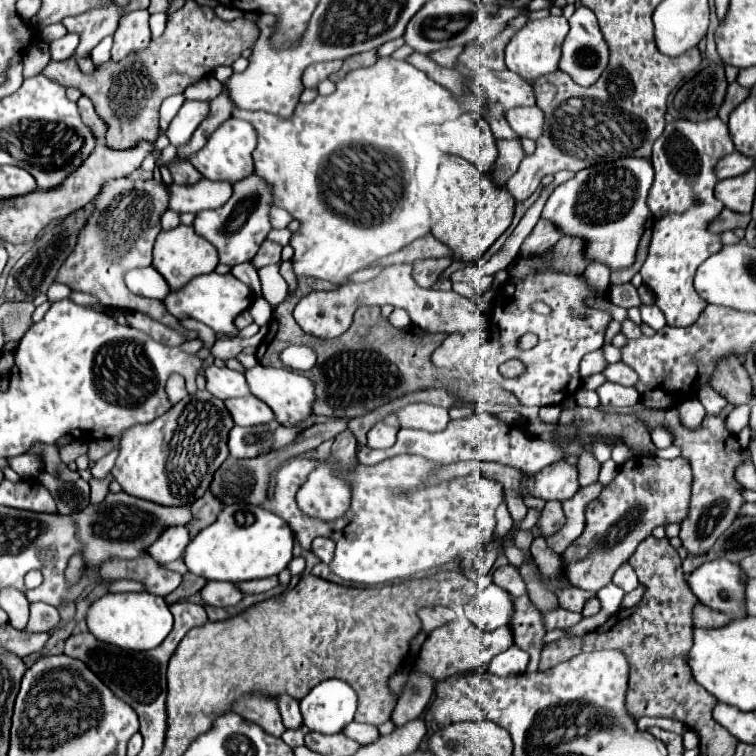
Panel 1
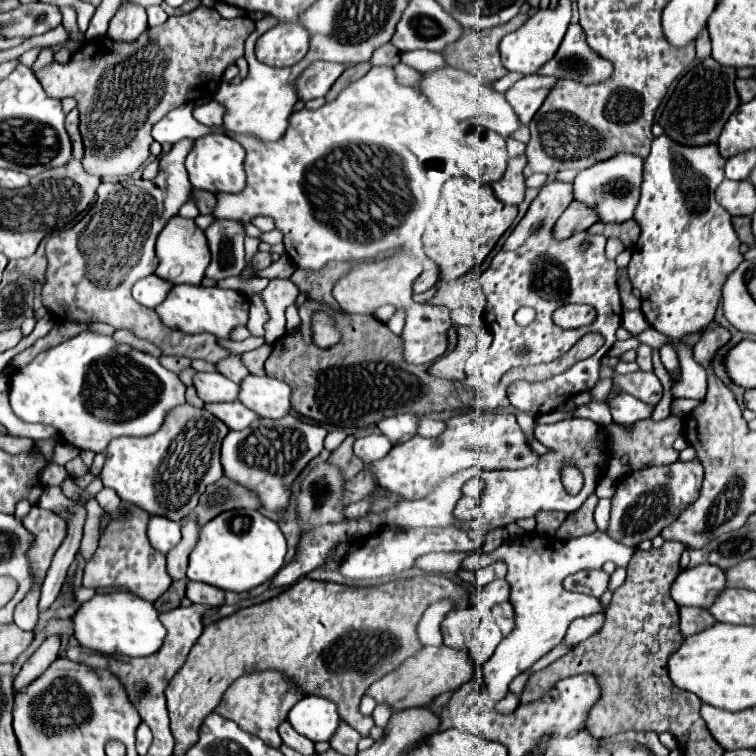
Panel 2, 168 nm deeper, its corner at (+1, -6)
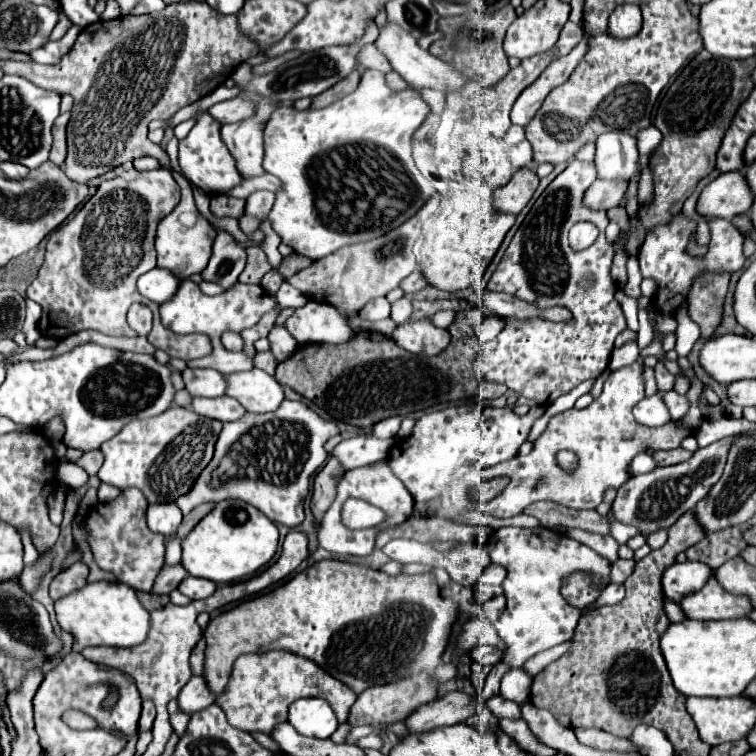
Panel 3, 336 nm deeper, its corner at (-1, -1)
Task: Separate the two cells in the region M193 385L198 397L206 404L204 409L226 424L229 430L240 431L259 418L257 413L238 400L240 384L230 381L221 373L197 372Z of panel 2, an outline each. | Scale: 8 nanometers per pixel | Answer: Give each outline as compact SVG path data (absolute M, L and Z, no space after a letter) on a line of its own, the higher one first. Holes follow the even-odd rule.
M218 372L195 373L193 385L205 404L237 401L240 394L240 384Z
M239 400L206 404L204 409L226 424L229 430L240 431L259 418L257 413L253 413Z

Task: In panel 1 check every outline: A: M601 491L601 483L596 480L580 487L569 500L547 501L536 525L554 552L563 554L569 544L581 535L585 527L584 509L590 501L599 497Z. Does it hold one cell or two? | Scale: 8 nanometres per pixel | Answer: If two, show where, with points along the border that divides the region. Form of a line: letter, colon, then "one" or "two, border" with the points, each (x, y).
A: two, border (560, 501), (565, 522), (556, 533), (546, 538)

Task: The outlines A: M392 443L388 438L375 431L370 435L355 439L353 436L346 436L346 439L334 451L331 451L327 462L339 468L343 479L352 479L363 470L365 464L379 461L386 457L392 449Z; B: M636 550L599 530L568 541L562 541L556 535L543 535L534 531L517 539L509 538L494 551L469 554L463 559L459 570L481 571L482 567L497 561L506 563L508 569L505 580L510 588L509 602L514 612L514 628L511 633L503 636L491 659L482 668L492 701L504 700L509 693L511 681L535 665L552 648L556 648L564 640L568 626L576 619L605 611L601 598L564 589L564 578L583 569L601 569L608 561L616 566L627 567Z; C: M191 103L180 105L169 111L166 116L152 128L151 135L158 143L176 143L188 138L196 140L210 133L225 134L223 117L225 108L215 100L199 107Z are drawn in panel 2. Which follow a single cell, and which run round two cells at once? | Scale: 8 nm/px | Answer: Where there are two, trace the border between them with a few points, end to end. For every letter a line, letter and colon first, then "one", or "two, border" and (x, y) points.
A: two, border (355, 439), (351, 446), (352, 451), (365, 463)
B: one
C: two, border (193, 107), (192, 115), (203, 124), (215, 127), (222, 126)

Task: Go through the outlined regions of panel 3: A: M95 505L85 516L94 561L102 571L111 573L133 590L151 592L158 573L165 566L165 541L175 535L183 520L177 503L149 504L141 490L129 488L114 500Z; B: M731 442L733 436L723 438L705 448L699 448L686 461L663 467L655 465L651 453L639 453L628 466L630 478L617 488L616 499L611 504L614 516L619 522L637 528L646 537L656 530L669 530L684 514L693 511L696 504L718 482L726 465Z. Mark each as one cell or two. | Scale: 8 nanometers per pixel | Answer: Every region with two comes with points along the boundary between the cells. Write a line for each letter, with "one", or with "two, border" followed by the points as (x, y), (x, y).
A: two, border (149, 504), (146, 509), (147, 527), (151, 531), (158, 533), (165, 540)
B: two, border (657, 467), (649, 471), (630, 475)

